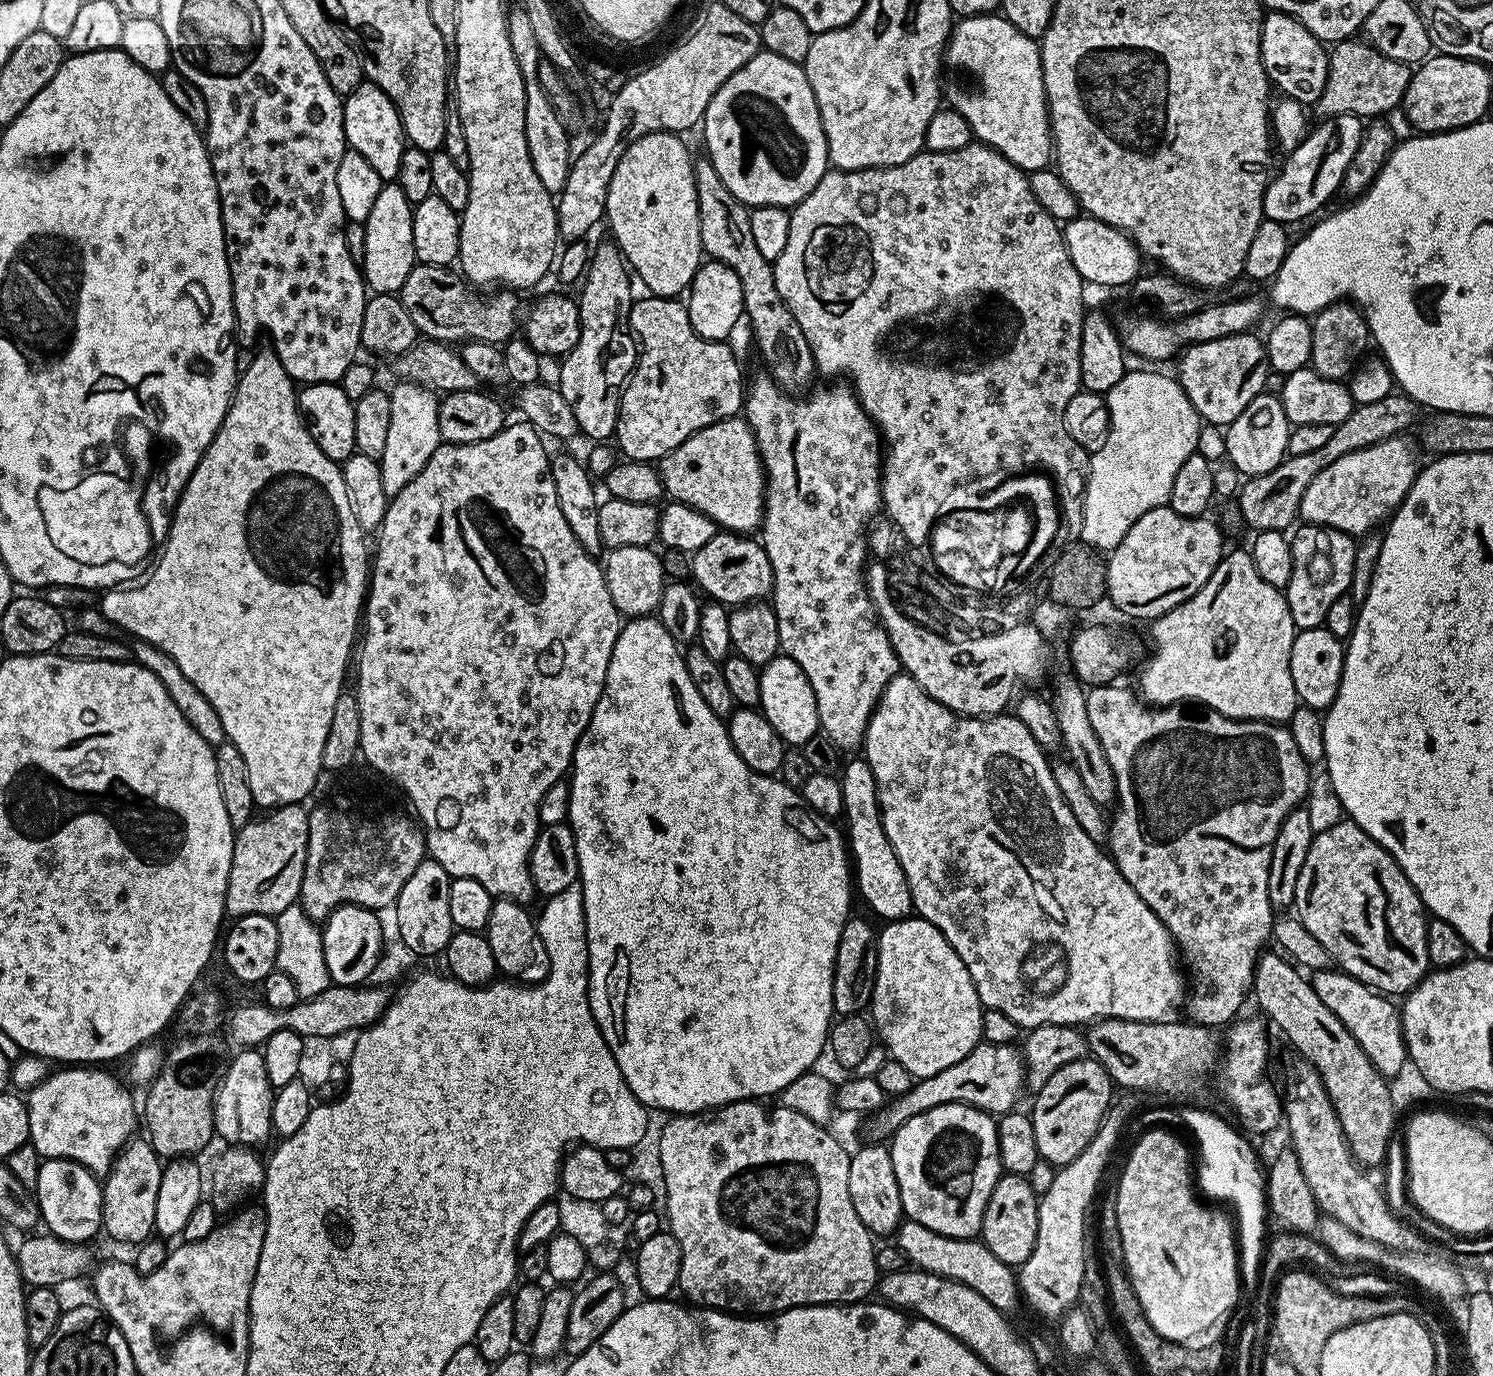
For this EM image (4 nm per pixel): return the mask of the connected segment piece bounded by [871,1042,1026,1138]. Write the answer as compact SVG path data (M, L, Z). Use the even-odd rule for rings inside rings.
M979 1043L962 1062L954 1062L954 1066L946 1066L946 1070L938 1070L938 1074L919 1077L910 1091L899 1096L871 1117L872 1128L880 1138L891 1137L914 1114L922 1114L926 1110L934 1110L934 1106L943 1104L969 1104L972 1108L980 1108L989 1114L1011 1112L1017 1107L1016 1099L1020 1091L1026 1088L1026 1069L1024 1057L1011 1044Z

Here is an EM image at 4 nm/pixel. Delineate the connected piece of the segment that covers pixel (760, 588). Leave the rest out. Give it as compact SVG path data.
M727 530L717 531L716 536L710 538L706 546L702 546L702 550L691 553L690 560L693 576L691 579L698 585L699 591L705 597L719 600L725 606L750 604L767 597L772 591L770 558L766 558L763 543L751 535Z

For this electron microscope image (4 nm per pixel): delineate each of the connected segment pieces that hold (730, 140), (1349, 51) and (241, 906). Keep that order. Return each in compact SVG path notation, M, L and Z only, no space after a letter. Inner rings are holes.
M761 50L756 53L754 58L750 58L750 62L746 62L746 66L742 66L742 70L738 70L730 78L726 78L726 82L716 91L710 106L706 110L702 121L703 128L704 144L708 147L706 155L711 160L714 170L718 170L718 178L722 178L722 182L726 182L726 186L730 190L730 194L734 194L734 198L738 198L753 209L778 207L788 210L795 205L801 204L814 190L814 186L818 186L818 182L830 168L828 143L822 126L822 118L818 114L818 102L814 98L814 90L810 90L810 82L804 73L804 65L790 62L790 58L778 58L778 54L770 54Z
M1360 38L1340 41L1331 49L1328 58L1328 77L1326 90L1314 108L1324 118L1338 116L1358 116L1361 118L1380 118L1383 112L1392 112L1401 107L1403 95L1410 84L1413 69L1394 58L1386 58L1377 48Z
M287 804L273 808L261 818L253 819L251 824L235 833L234 854L230 862L230 878L226 886L224 910L229 917L235 918L246 914L266 914L275 918L291 904L297 903L302 874L306 866L308 849L308 814L309 809L300 804Z

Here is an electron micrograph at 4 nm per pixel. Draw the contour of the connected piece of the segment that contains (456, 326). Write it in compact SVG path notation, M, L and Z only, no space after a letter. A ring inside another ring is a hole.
M417 262L410 274L406 274L406 282L402 282L398 295L421 337L445 342L460 340L459 342L497 346L513 339L517 335L518 321L522 316L520 300L516 297L519 295L512 290L496 290L500 292L484 297L475 291L479 292L459 271L448 266Z

